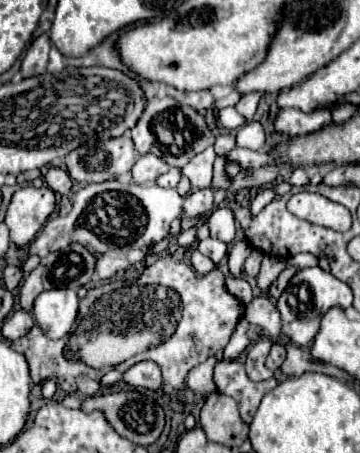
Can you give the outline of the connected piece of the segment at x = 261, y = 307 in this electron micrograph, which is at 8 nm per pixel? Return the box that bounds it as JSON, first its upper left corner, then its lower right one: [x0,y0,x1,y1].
[244,295,290,343]

